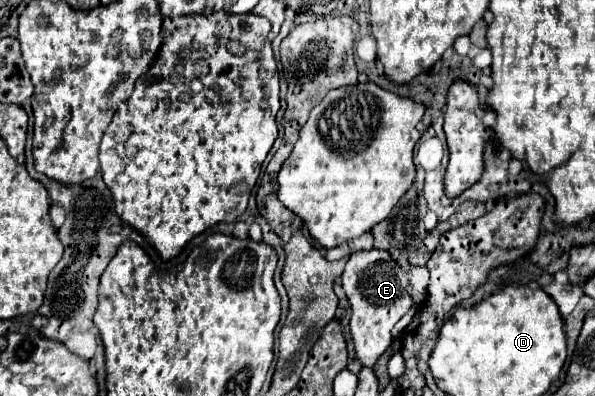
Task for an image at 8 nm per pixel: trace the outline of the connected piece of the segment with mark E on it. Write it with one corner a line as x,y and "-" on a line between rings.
360,250
354,252
340,276
342,288
352,306
350,332
356,346
356,358
364,366
374,366
376,360
392,344
392,328
414,306
410,296
410,280
402,266
386,254
386,250

